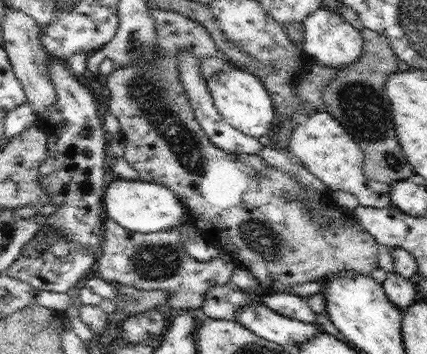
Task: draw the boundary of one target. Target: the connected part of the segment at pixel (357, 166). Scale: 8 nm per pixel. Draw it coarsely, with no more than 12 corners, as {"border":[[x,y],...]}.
{"border":[[329,111],[292,131],[289,155],[330,192],[392,205],[364,175],[361,146]]}

